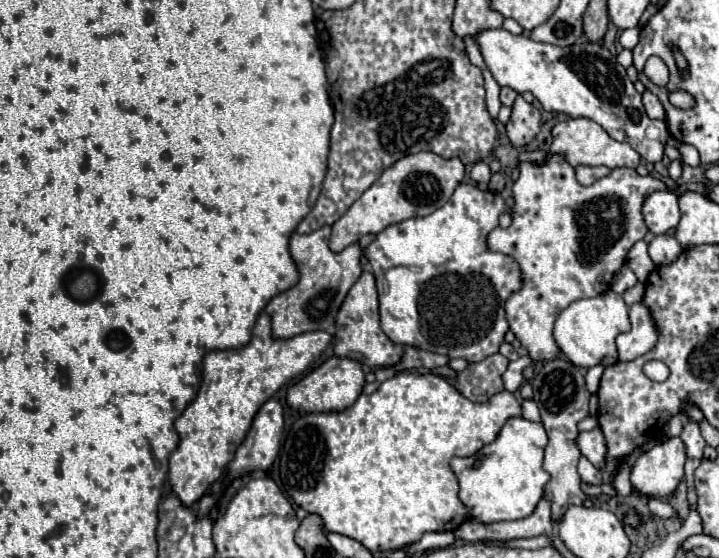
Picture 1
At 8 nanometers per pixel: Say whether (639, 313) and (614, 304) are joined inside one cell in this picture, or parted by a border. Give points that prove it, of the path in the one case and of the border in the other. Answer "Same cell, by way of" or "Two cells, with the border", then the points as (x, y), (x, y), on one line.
Two cells, with the border (619, 363), (619, 353), (615, 340), (620, 333), (628, 332), (631, 329), (631, 323), (629, 320), (629, 306)

